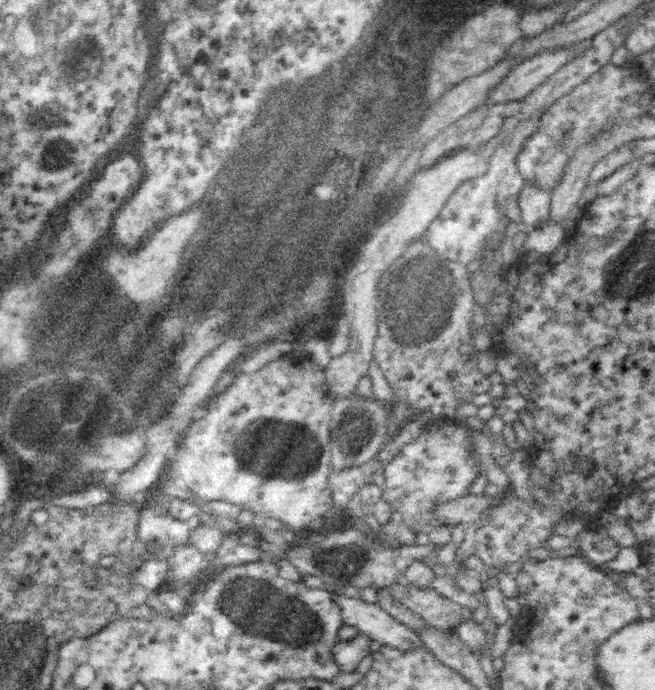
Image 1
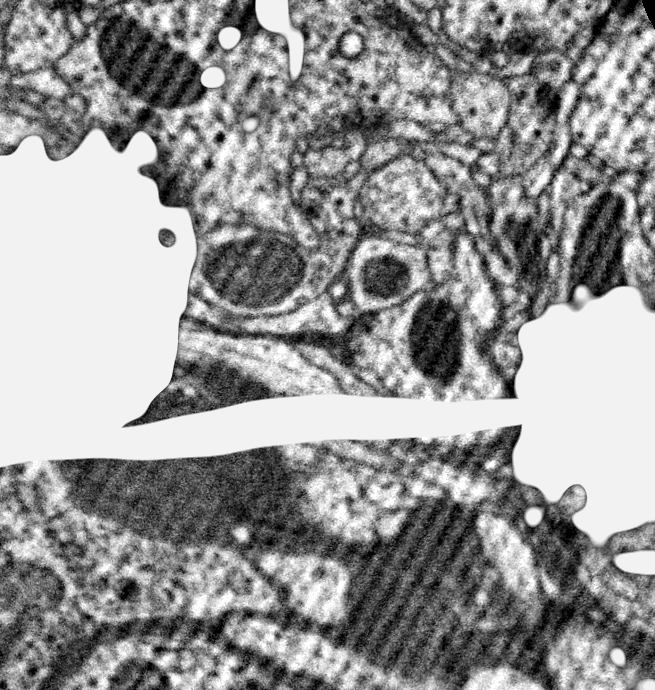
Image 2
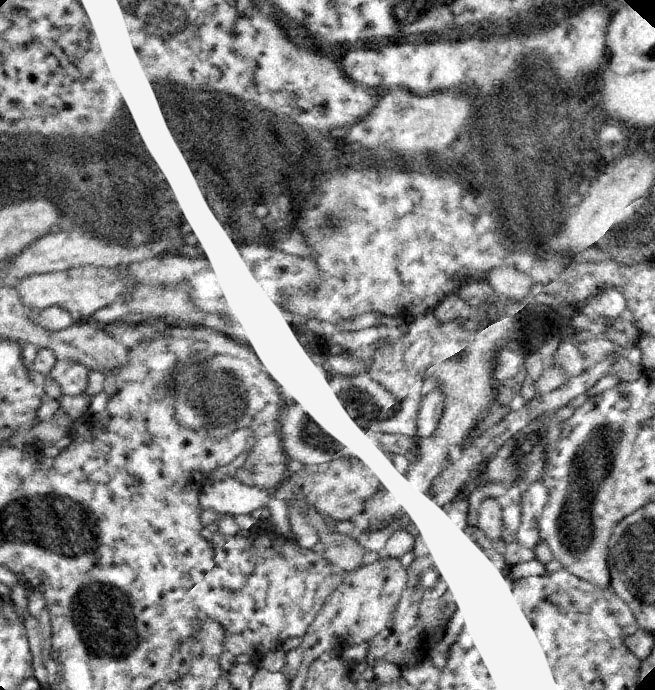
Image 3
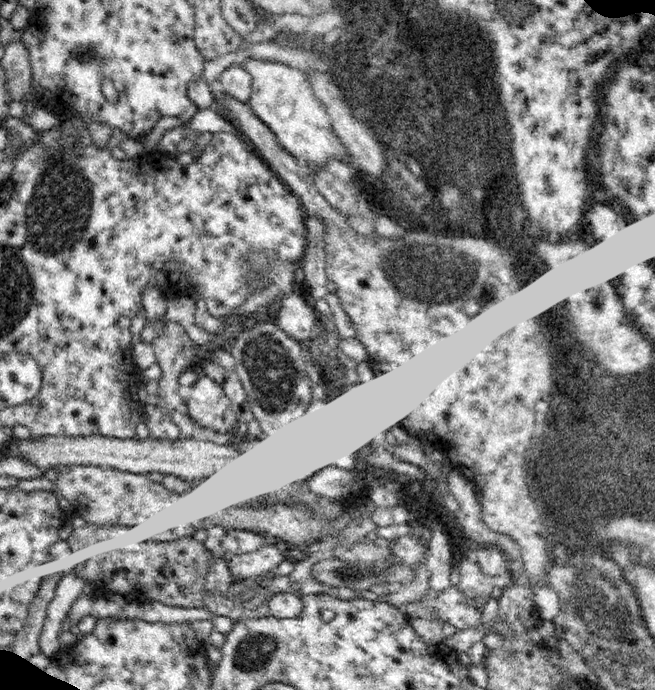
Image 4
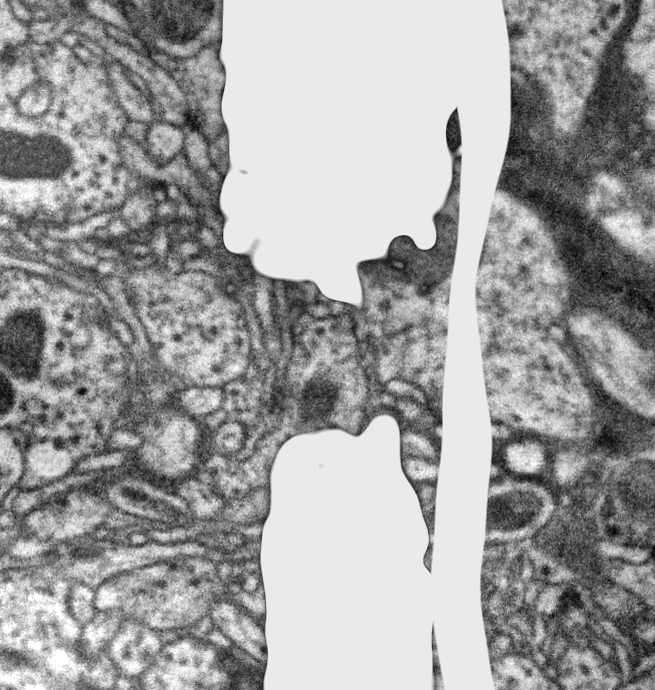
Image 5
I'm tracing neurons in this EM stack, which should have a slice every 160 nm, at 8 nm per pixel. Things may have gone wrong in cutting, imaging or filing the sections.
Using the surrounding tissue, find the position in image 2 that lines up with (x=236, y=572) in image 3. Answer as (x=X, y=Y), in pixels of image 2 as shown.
(x=341, y=85)

